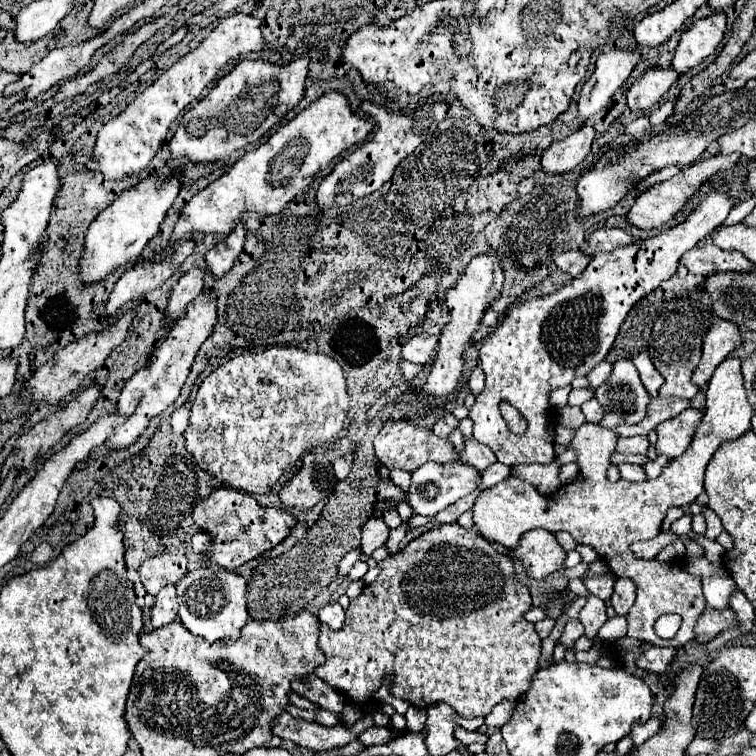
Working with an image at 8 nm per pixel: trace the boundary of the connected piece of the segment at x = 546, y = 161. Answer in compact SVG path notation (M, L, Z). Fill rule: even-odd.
M583 126L579 132L569 136L569 140L551 144L549 150L545 150L541 156L543 172L551 176L559 176L575 170L591 152L593 134L595 132L591 126Z

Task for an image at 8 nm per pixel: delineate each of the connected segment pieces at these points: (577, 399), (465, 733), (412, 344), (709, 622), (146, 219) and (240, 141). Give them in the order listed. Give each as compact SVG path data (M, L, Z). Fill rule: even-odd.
M583 388L583 390L571 390L569 394L569 406L581 406L583 402L587 402L589 398L593 396L593 390L591 388Z
M457 728L457 740L465 746L473 744L473 742L481 742L485 744L487 742L487 735L479 732L469 732L469 730L463 730L463 728Z
M437 324L437 326L429 328L427 332L411 338L411 340L403 346L401 358L403 358L403 360L409 360L409 362L415 362L415 364L427 364L427 362L431 360L431 354L433 354L433 350L435 350L435 346L437 346L437 340L439 340L443 328L445 328L445 326L439 326L439 324Z
M707 608L695 624L695 634L697 634L695 638L697 638L697 642L707 644L709 640L713 640L717 634L721 634L723 630L727 630L731 626L737 626L737 616L731 608L725 608L725 610Z
M149 176L141 180L129 192L123 192L111 206L107 206L91 222L87 230L85 244L83 244L81 258L79 258L79 270L77 270L77 278L81 280L81 284L85 286L97 284L105 280L111 272L115 272L119 266L125 266L131 260L137 260L145 244L159 232L159 224L163 222L179 190L181 190L179 176L173 176L167 180L157 180Z
M307 54L301 58L293 58L289 64L283 66L263 60L241 60L235 66L235 70L223 76L201 102L197 102L189 112L185 112L175 136L169 142L171 160L193 160L193 164L209 164L225 156L231 156L233 152L245 148L247 144L259 142L291 108L299 104L305 90L307 64L309 64Z

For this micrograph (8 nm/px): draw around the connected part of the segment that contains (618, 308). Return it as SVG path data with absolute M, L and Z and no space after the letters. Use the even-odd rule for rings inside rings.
M713 192L713 194L705 196L705 200L687 216L685 222L681 222L681 224L677 224L657 236L641 240L639 244L629 244L629 246L617 248L609 254L601 252L601 256L595 256L589 262L585 272L581 272L577 278L573 278L569 284L565 284L555 294L529 298L527 302L513 306L509 310L509 316L501 322L501 326L497 326L497 330L493 330L493 334L487 336L487 340L483 342L483 346L479 350L479 360L481 360L481 366L483 366L487 380L485 380L483 392L477 396L477 400L469 412L469 418L473 420L475 440L489 446L495 452L497 460L505 466L531 464L531 462L549 464L551 460L555 460L555 452L553 452L555 440L547 430L551 426L551 416L553 416L551 406L549 406L549 394L561 386L569 386L571 380L577 376L587 376L599 362L605 360L605 356L611 350L611 346L617 338L617 332L619 332L621 324L625 322L633 304L637 300L645 298L647 294L651 294L653 290L657 290L661 282L669 280L677 272L679 258L687 250L695 248L703 238L711 236L713 230L723 224L723 220L727 218L731 208L733 208L733 202L727 196L723 196L721 192ZM501 400L511 402L527 416L529 428L525 434L517 436L507 428L507 424L499 412Z

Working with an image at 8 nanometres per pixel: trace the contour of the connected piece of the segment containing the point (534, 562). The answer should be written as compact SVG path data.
M545 530L527 532L521 544L511 550L525 566L531 578L543 578L565 566L567 552L561 548L557 538Z

